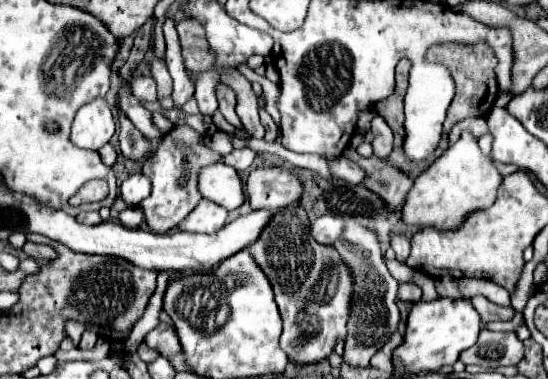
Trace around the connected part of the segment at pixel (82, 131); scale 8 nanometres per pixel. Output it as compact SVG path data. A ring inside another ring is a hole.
M95 99L83 105L71 127L71 143L79 149L99 151L115 133L115 119L105 99Z

